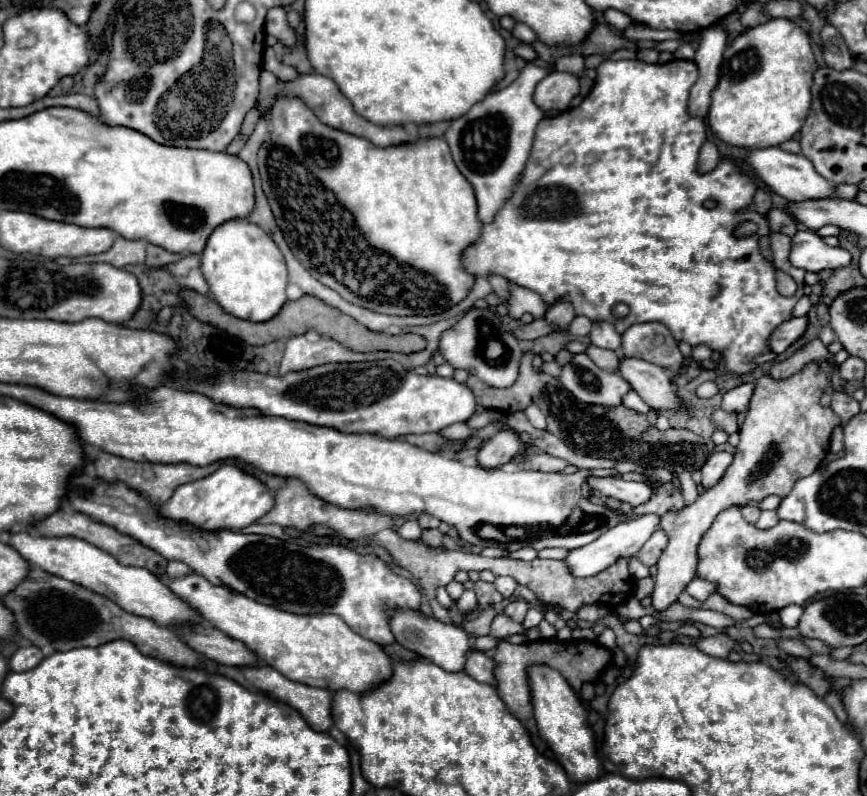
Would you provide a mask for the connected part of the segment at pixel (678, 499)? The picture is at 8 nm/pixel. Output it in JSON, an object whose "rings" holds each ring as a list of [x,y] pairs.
{"rings":[[[641,472],[641,476],[643,476],[643,480],[649,482],[649,486],[653,488],[651,498],[649,498],[647,502],[643,502],[643,504],[631,508],[629,512],[615,510],[615,514],[625,514],[625,516],[643,516],[643,514],[653,512],[653,514],[663,516],[663,514],[669,512],[671,508],[683,508],[685,502],[683,502],[681,488],[679,488],[677,484],[673,484],[673,480],[671,480],[671,482],[661,482],[661,480],[657,480],[657,478],[653,478],[653,476],[645,474],[645,472]]]}

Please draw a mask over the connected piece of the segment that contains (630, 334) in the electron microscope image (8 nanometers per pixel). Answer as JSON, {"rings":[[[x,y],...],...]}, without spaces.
{"rings":[[[659,322],[629,326],[623,334],[621,348],[623,348],[623,356],[643,358],[647,362],[659,364],[673,372],[677,372],[683,362],[675,338],[673,336],[669,338],[669,330]]]}

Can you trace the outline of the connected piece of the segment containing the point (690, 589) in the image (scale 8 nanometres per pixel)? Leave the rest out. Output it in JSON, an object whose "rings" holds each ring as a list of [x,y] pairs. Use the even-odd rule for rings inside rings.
{"rings":[[[699,578],[691,580],[687,586],[687,594],[699,602],[705,602],[713,592],[715,592],[715,584],[707,584],[707,580],[699,580]]]}

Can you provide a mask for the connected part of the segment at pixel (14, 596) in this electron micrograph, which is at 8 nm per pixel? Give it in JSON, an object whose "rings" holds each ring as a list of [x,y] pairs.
{"rings":[[[31,568],[27,578],[15,590],[3,596],[3,604],[13,612],[17,634],[39,648],[51,644],[53,650],[71,650],[79,646],[99,646],[123,638],[133,642],[145,656],[155,656],[165,662],[189,668],[201,666],[201,656],[187,648],[187,644],[183,644],[183,640],[175,636],[171,628],[157,626],[149,618],[129,614],[109,598],[43,572],[41,568]]]}

